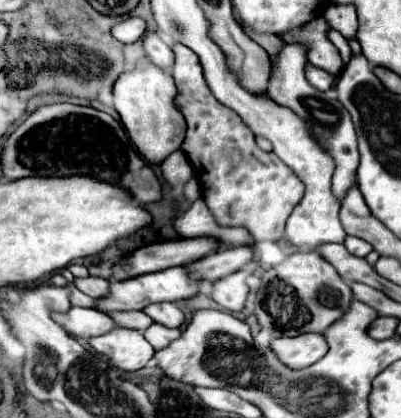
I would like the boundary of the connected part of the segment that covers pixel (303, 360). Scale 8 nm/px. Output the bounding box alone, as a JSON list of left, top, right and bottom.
[271,334,329,368]

